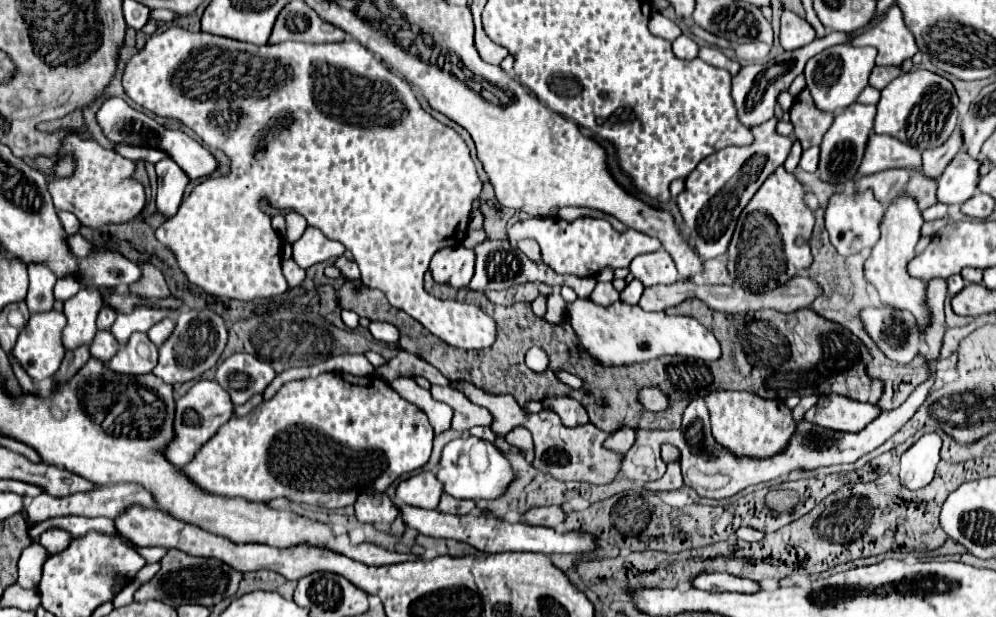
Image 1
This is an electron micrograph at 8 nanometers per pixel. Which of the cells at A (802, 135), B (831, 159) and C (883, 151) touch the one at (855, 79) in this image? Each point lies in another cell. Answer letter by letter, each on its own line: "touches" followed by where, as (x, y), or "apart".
A: touches (816, 104)
B: touches (845, 107)
C: apart

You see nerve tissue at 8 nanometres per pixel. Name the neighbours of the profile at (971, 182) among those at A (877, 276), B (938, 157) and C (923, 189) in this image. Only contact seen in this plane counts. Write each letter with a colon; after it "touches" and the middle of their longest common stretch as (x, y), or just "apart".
A: touches (944, 203)
B: touches (948, 163)
C: touches (936, 190)

